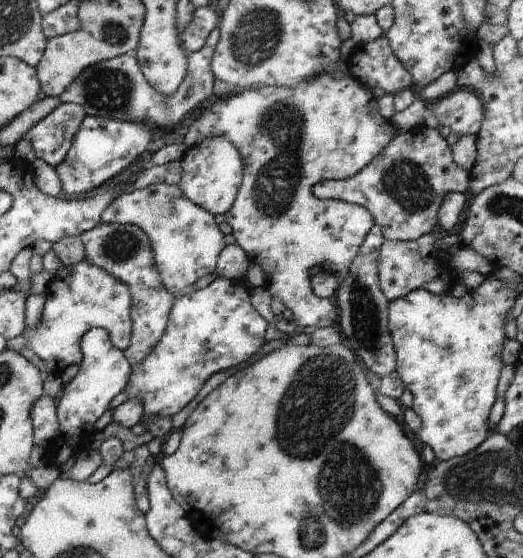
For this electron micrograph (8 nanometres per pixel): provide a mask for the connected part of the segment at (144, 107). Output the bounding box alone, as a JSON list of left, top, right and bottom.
[59,23,219,136]

